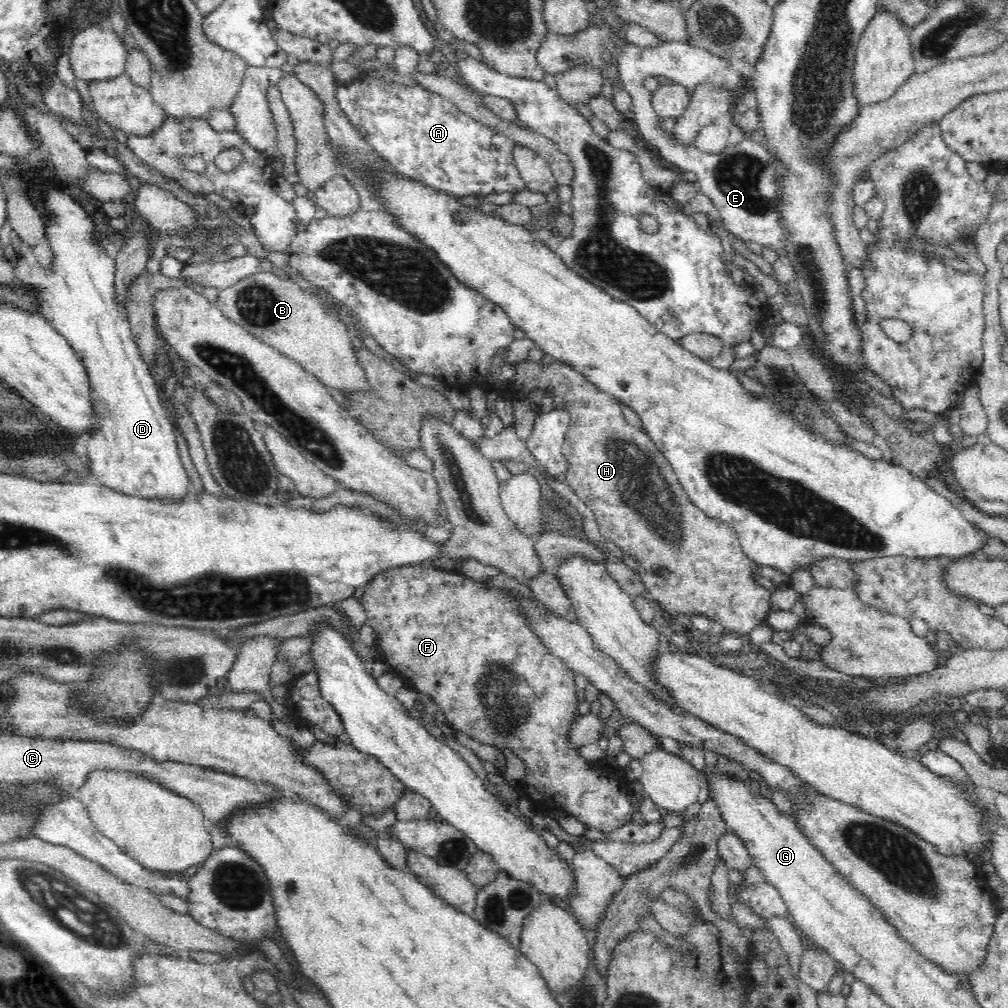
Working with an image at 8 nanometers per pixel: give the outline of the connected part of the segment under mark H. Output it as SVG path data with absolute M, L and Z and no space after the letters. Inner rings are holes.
M524 360L524 362L518 362L516 365L516 378L514 378L514 390L515 392L521 392L525 396L529 391L535 388L542 389L545 392L546 389L553 389L553 392L546 392L546 394L552 394L553 397L560 397L566 399L566 410L569 411L570 423L569 430L565 436L565 442L563 443L564 459L568 462L569 470L567 471L566 484L570 485L570 488L574 491L574 494L578 495L578 498L589 506L590 510L594 512L594 516L600 527L600 533L604 539L614 543L620 547L625 554L628 554L632 558L636 558L638 561L638 574L641 580L645 584L648 592L648 600L656 604L660 612L668 612L668 614L680 614L688 613L702 613L702 615L708 617L710 620L714 620L718 624L721 624L728 633L733 633L737 636L748 636L749 632L758 626L761 622L766 620L767 614L770 609L773 609L775 605L772 603L772 592L764 592L764 587L759 585L756 581L756 563L750 560L741 548L739 542L739 535L732 529L732 526L725 522L720 522L715 518L708 518L708 515L700 510L687 495L687 492L683 489L683 486L676 477L670 462L664 457L656 444L650 439L650 436L644 429L635 428L632 424L626 422L626 418L621 410L621 404L617 399L605 394L604 391L598 389L595 384L592 384L587 377L580 374L576 369L572 368L564 361L552 361L548 365L543 365L532 360Z

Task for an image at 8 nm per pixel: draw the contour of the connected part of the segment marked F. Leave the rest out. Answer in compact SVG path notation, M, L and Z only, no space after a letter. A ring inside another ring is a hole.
M427 564L404 565L394 567L393 569L384 570L378 573L367 585L364 586L364 594L360 598L362 606L365 608L367 616L367 624L372 626L377 634L377 648L381 660L390 666L389 670L392 674L402 674L405 678L405 684L409 685L416 692L423 692L432 697L432 700L438 706L439 711L443 712L454 728L471 736L474 740L492 746L506 746L512 748L514 754L518 756L525 765L526 776L522 779L524 786L522 797L526 797L535 807L537 814L547 816L547 813L565 810L566 814L570 814L584 824L586 829L601 830L608 833L624 824L632 822L632 814L636 811L630 803L629 792L632 783L626 778L625 770L615 769L608 765L607 759L592 762L589 764L580 753L577 746L571 744L568 738L569 730L574 724L578 715L576 708L580 703L578 701L577 688L575 685L575 672L570 670L566 663L552 654L547 646L539 639L534 630L531 630L527 621L527 616L519 608L519 604L505 594L505 591L496 588L487 589L484 585L485 580L476 581L466 577L462 572L446 570L442 568L434 568Z

